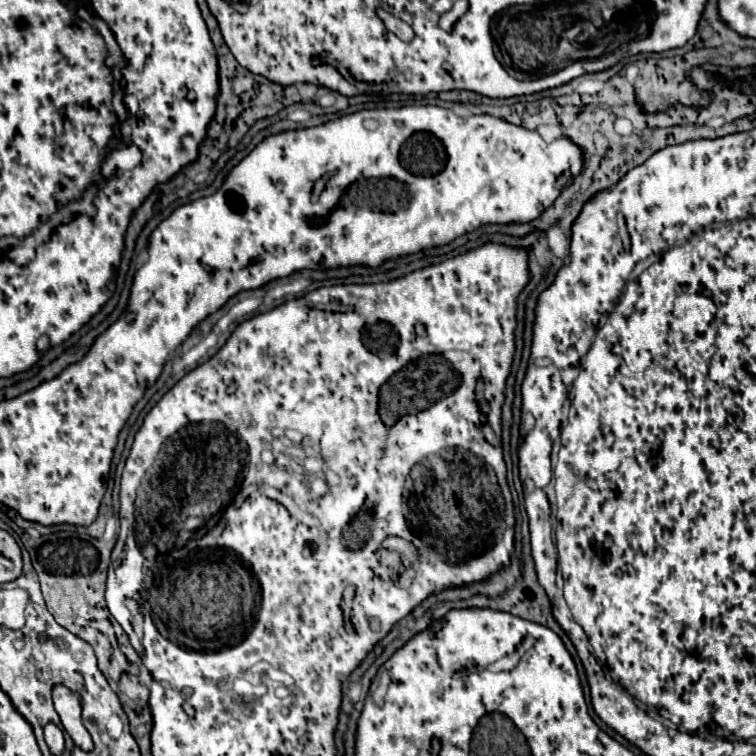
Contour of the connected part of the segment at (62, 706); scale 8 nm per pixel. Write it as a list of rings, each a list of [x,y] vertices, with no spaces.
[[[56,684],[52,688],[52,698],[54,698],[54,708],[56,712],[60,714],[60,720],[62,720],[62,726],[64,730],[72,736],[74,744],[80,746],[82,750],[92,750],[92,738],[88,734],[88,730],[84,728],[82,724],[82,706],[80,706],[80,698],[76,692],[68,690],[66,686],[60,686]]]

